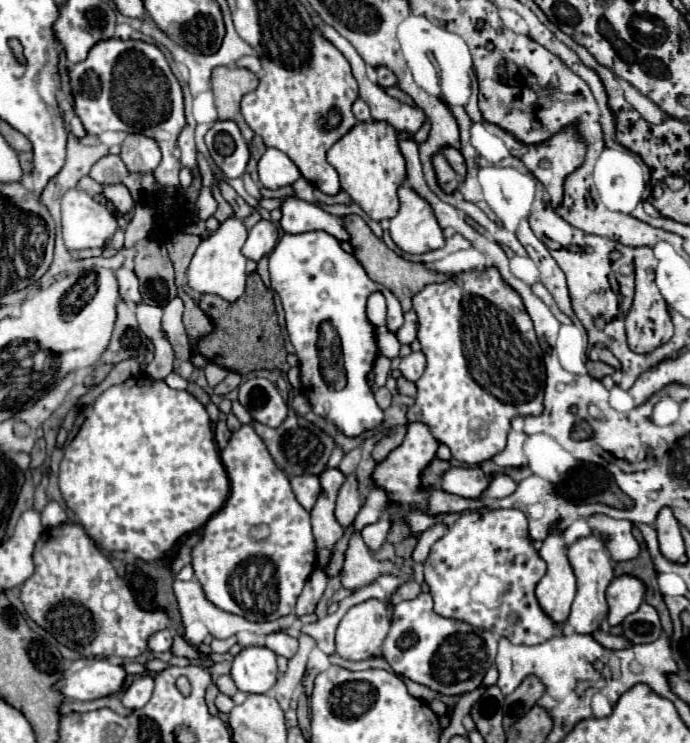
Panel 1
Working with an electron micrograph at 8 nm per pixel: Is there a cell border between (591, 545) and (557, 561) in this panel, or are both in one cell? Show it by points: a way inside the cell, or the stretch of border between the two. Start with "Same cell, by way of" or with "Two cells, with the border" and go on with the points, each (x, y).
Two cells, with the border (565, 623), (577, 590), (577, 580), (568, 560), (567, 546)

